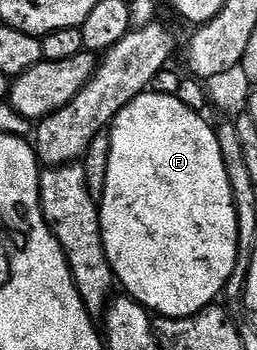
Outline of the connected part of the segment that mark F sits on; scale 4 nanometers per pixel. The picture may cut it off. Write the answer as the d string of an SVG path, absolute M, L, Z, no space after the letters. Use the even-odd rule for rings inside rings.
M146 91L139 94L127 107L123 107L114 117L109 138L111 151L107 163L107 183L99 198L101 210L101 234L107 251L107 259L113 268L113 276L126 294L149 310L150 314L163 317L190 317L208 309L218 300L217 296L226 292L231 275L237 266L237 246L239 245L239 227L237 226L237 204L231 191L231 183L227 179L227 167L223 163L223 155L219 147L217 129L201 118L196 109L187 107L176 95L169 97L165 93Z

